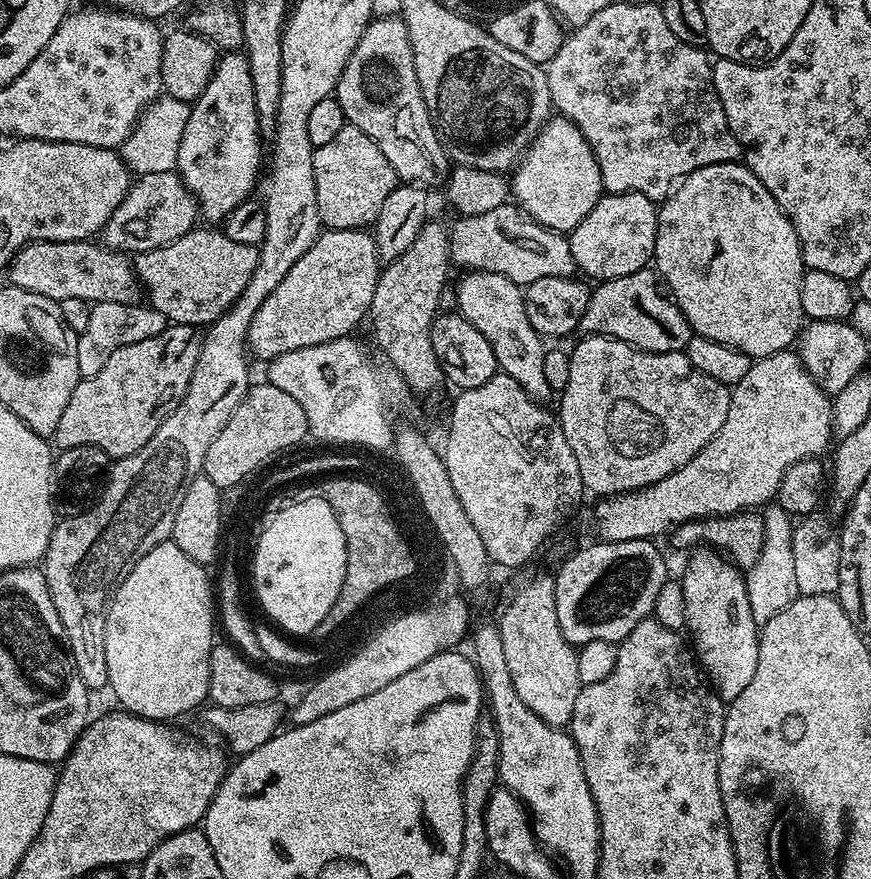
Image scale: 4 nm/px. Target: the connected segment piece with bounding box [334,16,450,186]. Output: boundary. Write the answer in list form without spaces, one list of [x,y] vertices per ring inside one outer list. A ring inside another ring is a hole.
[[[388,16],[373,19],[368,25],[358,46],[350,54],[346,66],[336,83],[334,93],[336,101],[342,106],[344,119],[349,124],[358,126],[362,134],[374,138],[378,150],[386,154],[386,162],[394,166],[397,177],[405,184],[432,186],[439,176],[447,177],[450,172],[450,157],[444,151],[444,140],[432,124],[432,115],[428,113],[422,90],[418,86],[418,74],[414,70],[414,54],[410,46],[410,34],[403,19]]]

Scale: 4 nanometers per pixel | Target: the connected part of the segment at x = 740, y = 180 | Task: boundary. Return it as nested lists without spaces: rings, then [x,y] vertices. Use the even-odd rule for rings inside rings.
[[[743,163],[715,164],[714,166],[702,166],[694,170],[689,176],[685,176],[672,190],[672,195],[659,205],[656,217],[656,255],[654,268],[659,279],[666,285],[676,305],[682,310],[686,322],[692,327],[693,333],[702,338],[710,338],[710,342],[722,342],[722,346],[737,348],[742,354],[753,358],[778,354],[791,349],[797,343],[802,331],[802,325],[806,317],[802,310],[802,278],[806,271],[804,259],[800,253],[798,234],[794,226],[788,220],[788,216],[774,202],[770,190],[758,182],[758,178]]]

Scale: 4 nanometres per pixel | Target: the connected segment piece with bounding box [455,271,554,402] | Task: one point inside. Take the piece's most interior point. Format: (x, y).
(493, 304)

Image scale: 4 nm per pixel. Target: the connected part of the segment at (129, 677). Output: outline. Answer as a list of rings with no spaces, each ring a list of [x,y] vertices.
[[[165,542],[143,556],[121,582],[108,606],[104,639],[108,688],[120,699],[121,709],[148,720],[172,722],[175,716],[199,709],[209,699],[214,584],[204,572],[207,572],[205,565],[182,554],[176,544]]]

